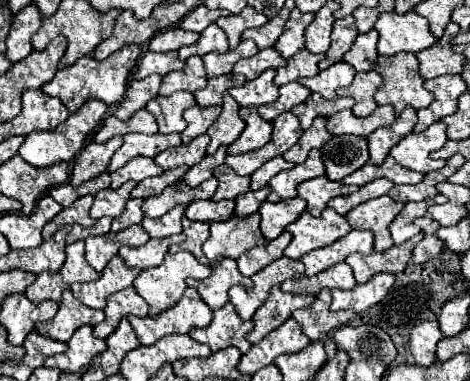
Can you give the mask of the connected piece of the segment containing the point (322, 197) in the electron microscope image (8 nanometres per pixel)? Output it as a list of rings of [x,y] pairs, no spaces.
[[[318,177],[318,179],[310,179],[304,181],[302,185],[298,185],[298,197],[302,197],[308,203],[308,213],[318,217],[330,199],[340,197],[340,195],[350,195],[356,193],[358,187],[354,185],[344,185],[342,181],[330,181],[328,177]]]

